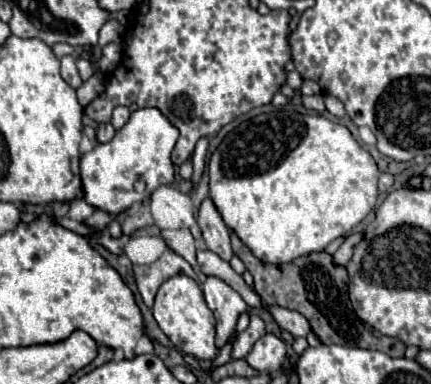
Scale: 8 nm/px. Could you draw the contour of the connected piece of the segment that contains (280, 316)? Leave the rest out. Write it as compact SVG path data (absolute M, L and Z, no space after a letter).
M271 306L269 312L273 314L279 328L287 330L293 336L307 336L311 332L311 326L309 326L307 318L303 314L299 314L299 312L285 310L285 308L279 308L279 306Z

